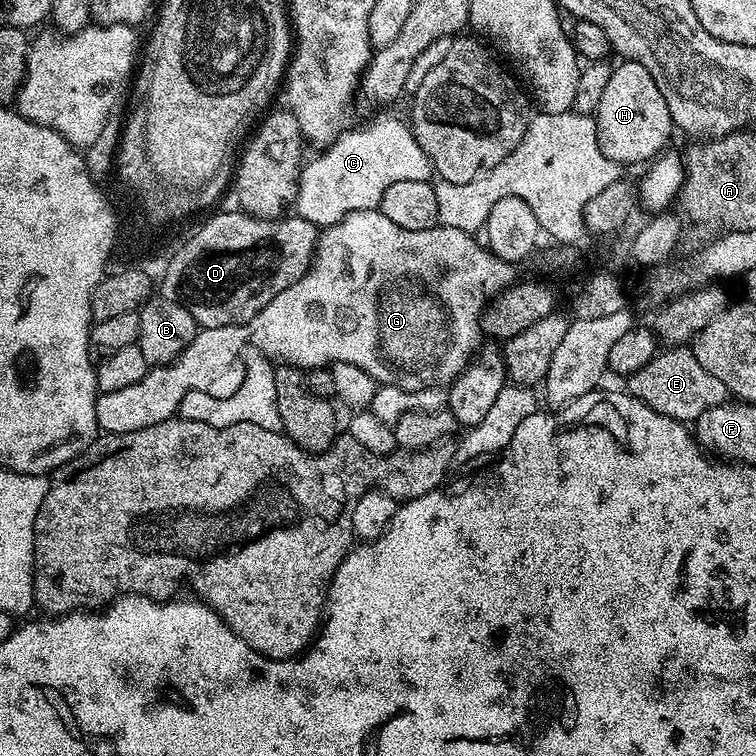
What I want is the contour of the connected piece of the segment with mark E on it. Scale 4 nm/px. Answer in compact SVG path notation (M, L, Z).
M672 346L667 350L657 351L654 359L646 362L642 370L627 377L626 391L635 400L641 400L650 410L662 414L666 418L674 418L681 422L694 422L706 410L725 403L730 393L702 362L693 354L691 347Z

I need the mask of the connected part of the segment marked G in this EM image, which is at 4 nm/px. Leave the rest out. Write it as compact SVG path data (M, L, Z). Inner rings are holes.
M379 210L351 212L349 216L342 217L336 224L327 225L319 233L316 242L316 254L312 258L311 266L308 267L308 273L298 282L286 286L286 290L282 290L282 294L278 294L273 300L266 302L266 306L262 306L260 313L253 320L249 320L246 327L235 324L234 326L222 326L221 328L200 328L196 333L194 342L190 342L190 346L186 346L186 350L182 350L182 354L173 364L161 364L149 367L148 373L141 380L134 382L130 386L122 386L122 390L100 392L96 397L96 427L104 434L110 432L114 434L126 434L127 432L142 430L155 424L161 424L164 420L173 419L180 411L182 398L186 398L186 394L190 390L212 392L215 389L216 379L231 366L232 359L243 350L248 336L252 339L252 344L256 347L253 349L257 353L263 354L273 361L290 364L293 368L301 370L327 368L334 364L350 362L354 366L362 366L362 370L366 370L366 374L370 374L370 378L374 378L377 385L380 386L393 384L395 388L401 388L407 392L427 392L439 389L441 386L451 385L452 381L457 380L460 377L460 373L472 363L478 349L481 347L482 329L480 318L484 315L484 309L501 292L512 287L518 280L515 272L517 269L512 262L503 261L502 258L496 256L481 241L480 245L476 239L477 237L471 232L463 232L457 228L446 228L443 226L437 226L430 230L406 230L402 226L398 226L397 223L392 222L386 214Z

